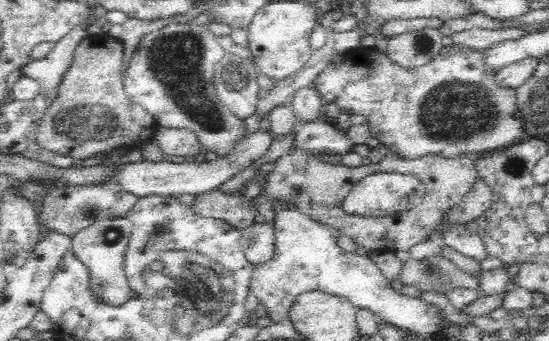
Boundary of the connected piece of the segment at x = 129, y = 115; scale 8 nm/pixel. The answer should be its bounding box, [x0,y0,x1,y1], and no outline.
[34,32,158,160]

